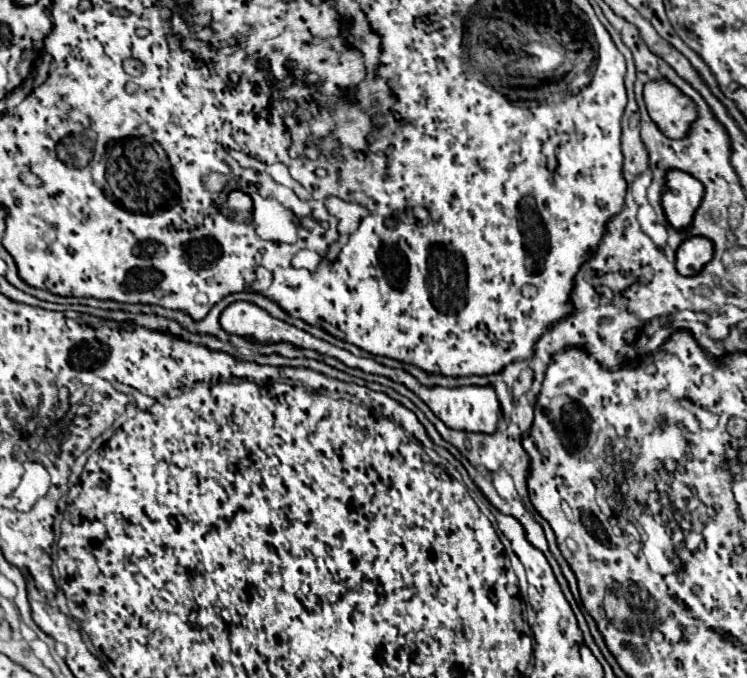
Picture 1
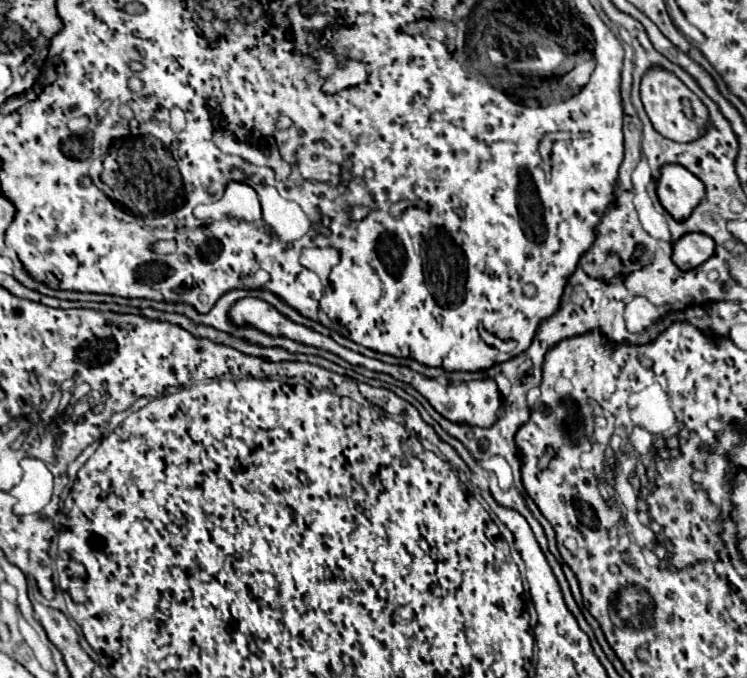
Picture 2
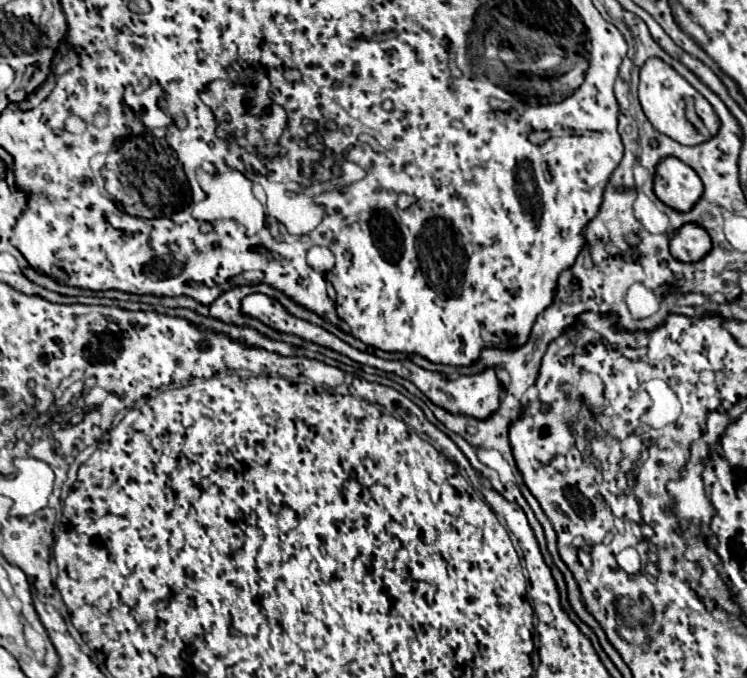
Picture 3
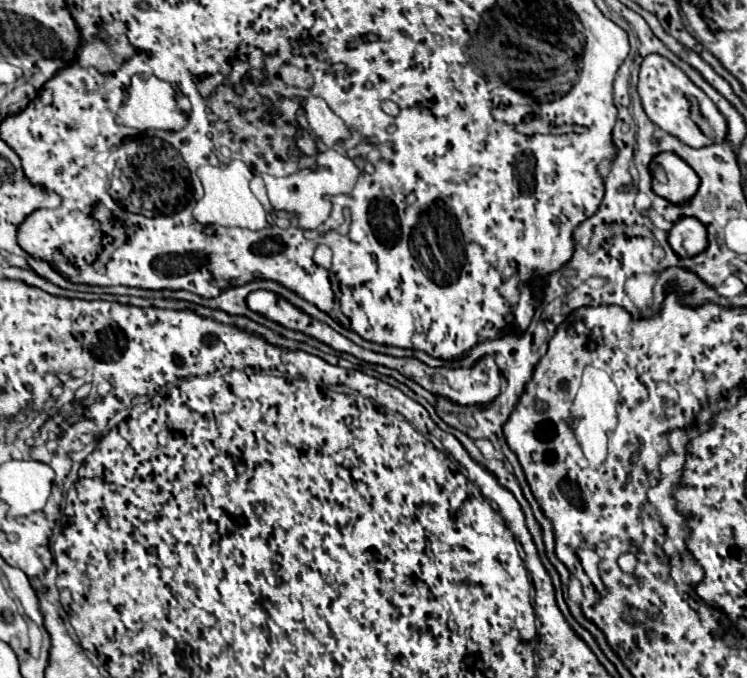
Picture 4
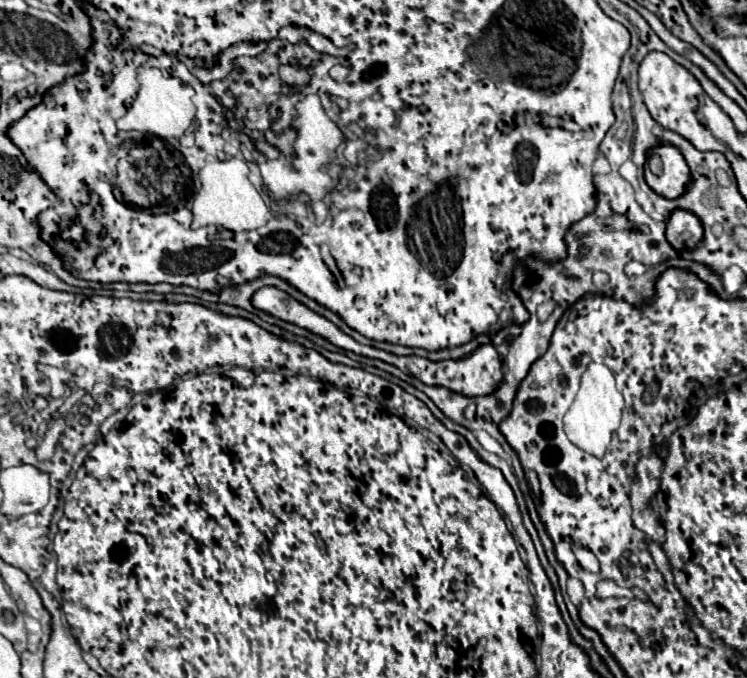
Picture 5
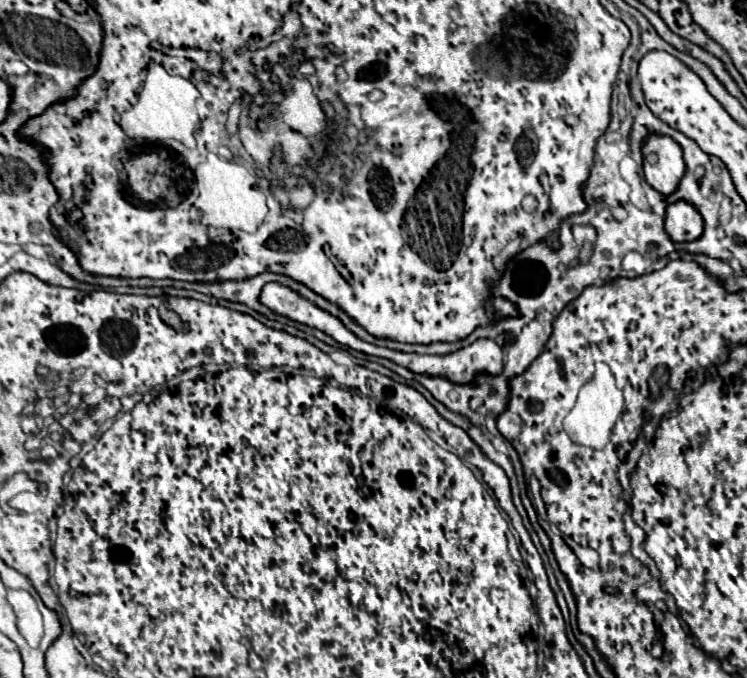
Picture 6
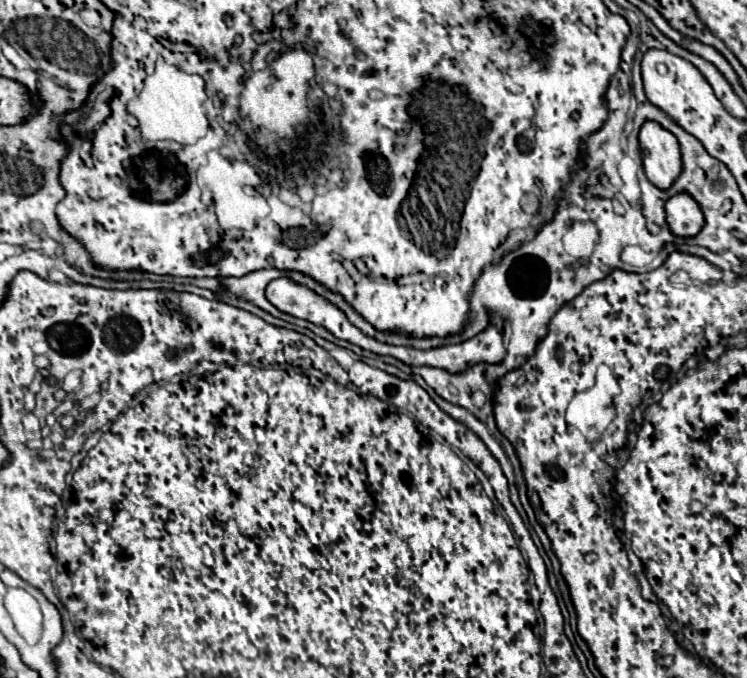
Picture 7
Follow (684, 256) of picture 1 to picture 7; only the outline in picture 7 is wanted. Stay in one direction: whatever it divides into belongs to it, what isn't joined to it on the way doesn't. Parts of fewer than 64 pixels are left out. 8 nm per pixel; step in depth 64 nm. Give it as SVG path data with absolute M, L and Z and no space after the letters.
M678 192L666 202L666 222L676 236L696 236L704 226L704 214L688 192Z

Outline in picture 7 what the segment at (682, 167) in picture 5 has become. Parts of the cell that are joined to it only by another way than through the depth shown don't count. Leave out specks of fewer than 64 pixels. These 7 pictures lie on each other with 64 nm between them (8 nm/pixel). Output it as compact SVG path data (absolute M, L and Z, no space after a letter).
M646 120L640 128L640 150L648 180L658 188L668 188L682 170L676 136L658 122Z

